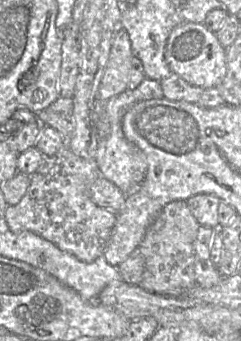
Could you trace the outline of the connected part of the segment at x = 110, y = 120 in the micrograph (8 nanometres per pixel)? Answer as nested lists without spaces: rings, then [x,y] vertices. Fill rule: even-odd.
[[[145,78],[135,89],[127,89],[109,99],[97,123],[97,151],[95,160],[101,176],[113,182],[124,194],[129,194],[144,181],[148,169],[145,154],[124,135],[122,119],[127,109],[133,104],[150,99],[163,98],[164,94],[159,81]]]

